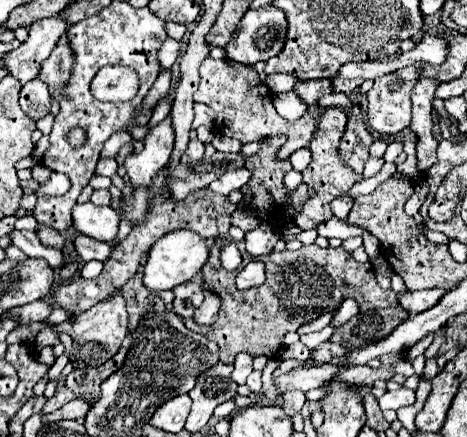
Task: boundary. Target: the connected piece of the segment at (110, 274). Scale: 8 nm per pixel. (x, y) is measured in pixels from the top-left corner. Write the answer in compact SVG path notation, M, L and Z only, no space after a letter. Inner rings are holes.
M204 188L204 190L194 190L190 192L184 200L174 200L168 196L158 196L150 208L150 212L146 214L146 220L138 226L132 228L132 232L126 236L126 240L122 240L116 248L112 248L112 254L110 258L104 262L104 270L98 278L94 280L86 280L82 276L74 276L74 280L70 282L64 282L60 284L52 298L54 298L54 304L56 306L62 306L70 316L78 314L80 308L92 308L92 304L98 304L106 298L110 298L116 290L120 290L120 286L130 280L138 266L140 266L140 260L144 254L148 254L148 250L152 248L152 244L162 238L164 234L172 232L172 230L180 230L180 228L186 228L186 230L192 230L196 234L200 234L202 238L206 240L212 240L212 238L218 238L218 228L216 228L216 216L220 214L232 214L236 210L236 204L230 202L226 196L220 196L220 194L214 194L210 188Z

